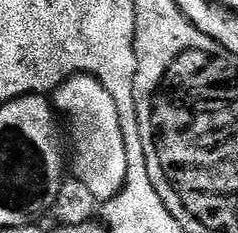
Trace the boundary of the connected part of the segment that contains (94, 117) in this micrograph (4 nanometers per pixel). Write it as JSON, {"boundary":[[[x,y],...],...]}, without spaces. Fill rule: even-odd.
{"boundary":[[[78,74],[65,80],[52,93],[51,103],[60,119],[69,123],[67,136],[73,139],[71,148],[71,172],[79,182],[85,183],[99,202],[115,198],[125,185],[127,158],[125,157],[125,135],[119,122],[119,110],[115,98],[107,94],[103,82],[94,76]]]}

